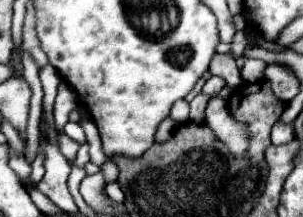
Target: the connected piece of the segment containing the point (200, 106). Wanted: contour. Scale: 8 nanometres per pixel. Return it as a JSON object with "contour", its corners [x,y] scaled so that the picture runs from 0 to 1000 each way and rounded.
{"contour":[[[660,429],[634,456],[627,475],[627,567],[653,567],[653,558],[673,558],[673,502],[686,484],[686,465],[700,456],[706,438],[680,438],[680,429]]]}

